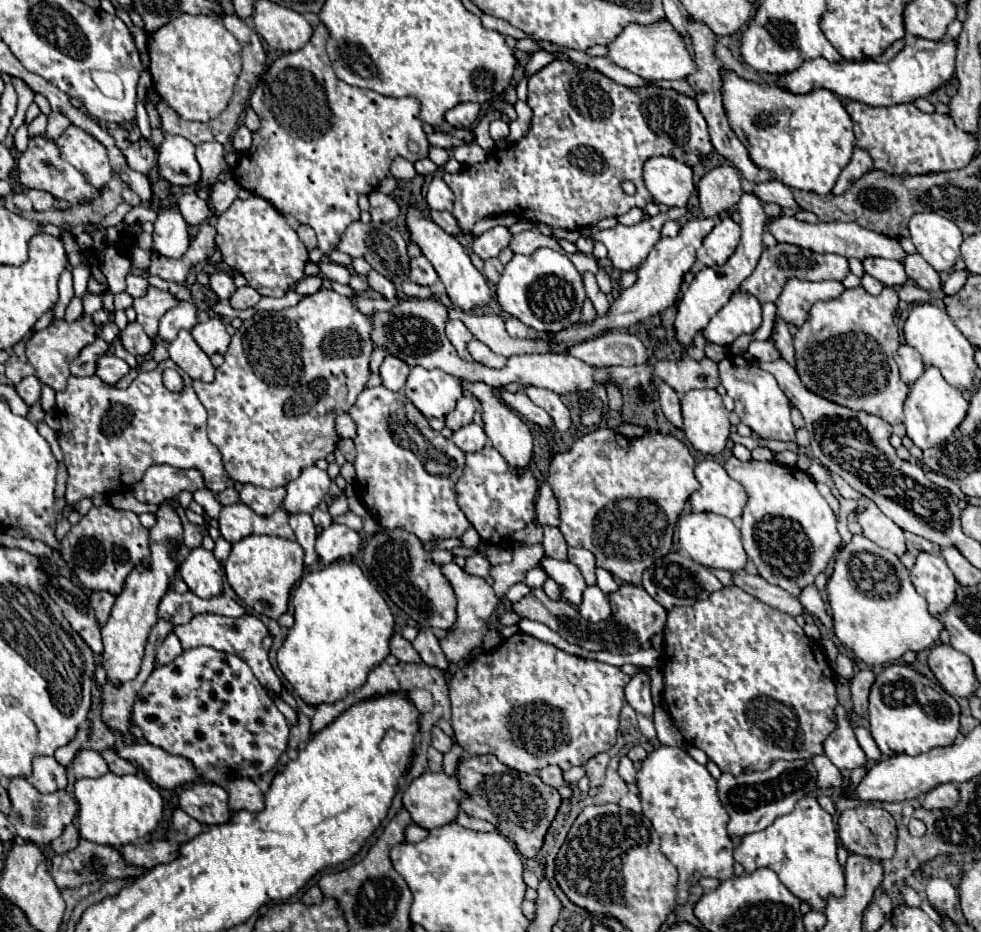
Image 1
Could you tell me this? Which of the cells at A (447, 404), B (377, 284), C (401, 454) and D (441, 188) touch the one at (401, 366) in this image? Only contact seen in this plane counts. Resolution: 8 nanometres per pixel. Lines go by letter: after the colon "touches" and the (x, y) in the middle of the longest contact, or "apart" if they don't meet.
A: touches (406, 379)
B: apart
C: touches (390, 388)
D: apart

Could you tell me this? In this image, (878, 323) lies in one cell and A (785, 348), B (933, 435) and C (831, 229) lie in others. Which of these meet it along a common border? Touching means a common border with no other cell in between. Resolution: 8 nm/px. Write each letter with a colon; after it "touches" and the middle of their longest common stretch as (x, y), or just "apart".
A: touches (794, 349)
B: touches (903, 404)
C: apart

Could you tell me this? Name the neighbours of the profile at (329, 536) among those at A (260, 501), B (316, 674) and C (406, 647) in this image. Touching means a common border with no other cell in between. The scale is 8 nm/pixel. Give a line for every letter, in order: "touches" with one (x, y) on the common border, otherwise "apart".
A: apart
B: touches (337, 562)
C: apart

